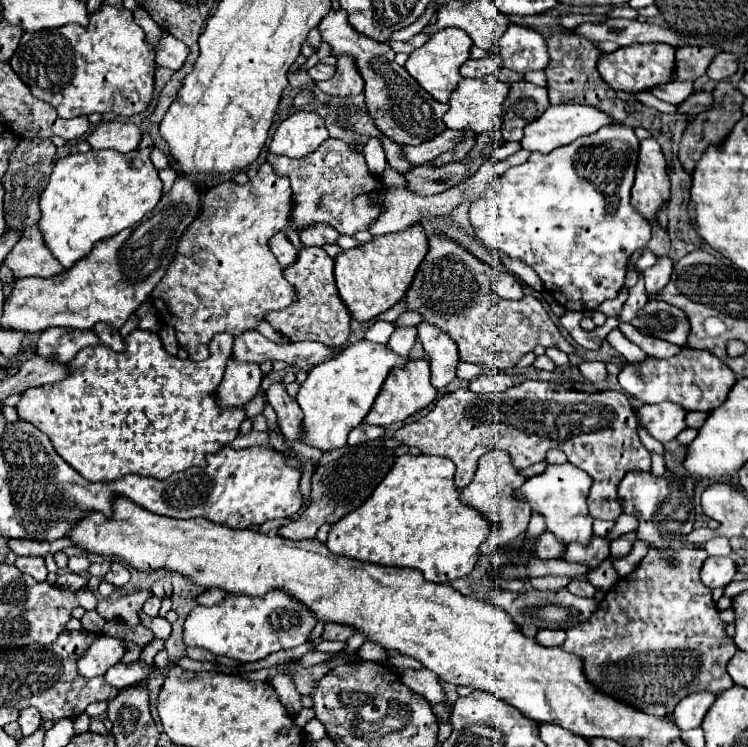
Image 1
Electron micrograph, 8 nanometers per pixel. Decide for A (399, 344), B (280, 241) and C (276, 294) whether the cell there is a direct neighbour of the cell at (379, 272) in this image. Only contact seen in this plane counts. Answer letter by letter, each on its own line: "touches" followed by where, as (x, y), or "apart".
A: apart
B: apart
C: apart

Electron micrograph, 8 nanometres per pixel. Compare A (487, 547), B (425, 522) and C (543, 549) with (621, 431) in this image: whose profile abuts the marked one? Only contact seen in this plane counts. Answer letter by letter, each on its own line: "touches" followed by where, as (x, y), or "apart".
A: touches (484, 454)
B: touches (453, 464)
C: apart

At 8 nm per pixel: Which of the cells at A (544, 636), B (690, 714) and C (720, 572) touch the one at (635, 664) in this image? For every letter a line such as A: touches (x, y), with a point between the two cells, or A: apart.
A: touches (565, 637)
B: touches (691, 695)
C: touches (700, 578)

